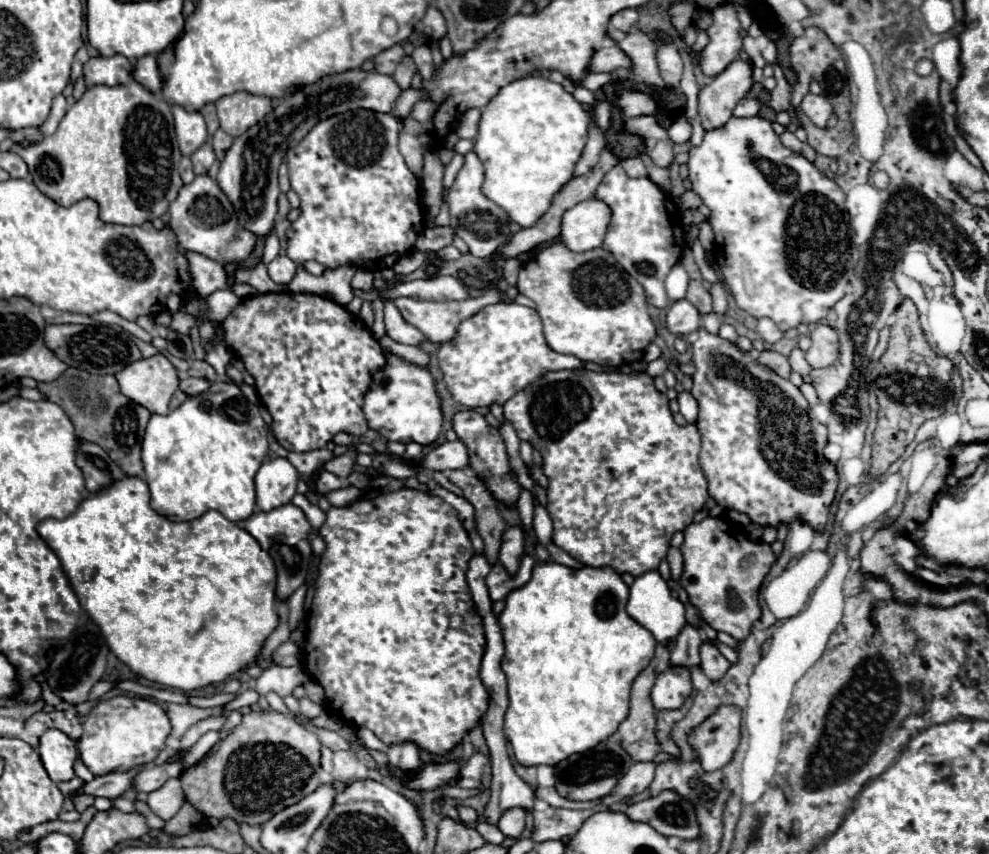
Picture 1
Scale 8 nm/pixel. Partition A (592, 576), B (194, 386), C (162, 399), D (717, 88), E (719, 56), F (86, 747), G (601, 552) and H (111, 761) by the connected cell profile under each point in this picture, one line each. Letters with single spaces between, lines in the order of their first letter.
A
B
C
D
E
F H
G

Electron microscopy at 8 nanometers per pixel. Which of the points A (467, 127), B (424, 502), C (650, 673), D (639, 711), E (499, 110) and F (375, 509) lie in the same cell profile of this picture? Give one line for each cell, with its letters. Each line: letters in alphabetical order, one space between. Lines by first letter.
A
B F
C D
E

